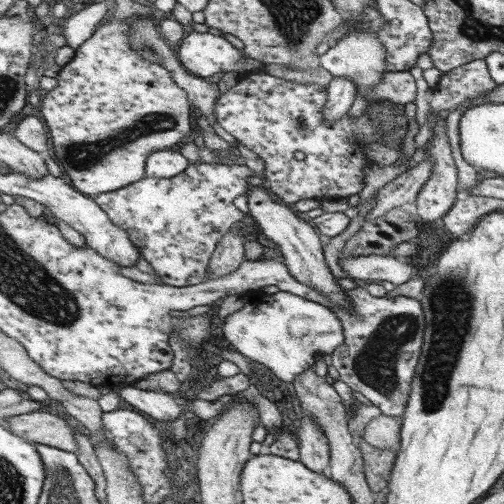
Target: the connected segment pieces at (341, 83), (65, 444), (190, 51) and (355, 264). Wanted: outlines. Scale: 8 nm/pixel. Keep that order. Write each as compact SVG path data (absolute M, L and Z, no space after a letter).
M334 75L328 84L328 105L324 108L327 122L339 122L339 118L347 115L351 104L357 96L357 83L349 77Z
M33 411L13 415L4 424L13 434L20 435L34 444L54 446L73 453L80 447L80 443L77 442L77 430L56 414Z
M192 31L178 48L179 60L189 72L209 78L219 72L259 72L261 62L245 58L243 50L237 50L222 35Z
M391 255L383 256L347 256L339 262L349 278L357 280L387 280L394 286L403 284L416 277L417 270L408 259L396 258Z

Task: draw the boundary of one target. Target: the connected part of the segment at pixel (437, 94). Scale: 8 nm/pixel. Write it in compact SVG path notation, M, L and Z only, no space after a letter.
M484 59L474 60L441 74L427 99L431 113L455 110L459 104L496 88Z

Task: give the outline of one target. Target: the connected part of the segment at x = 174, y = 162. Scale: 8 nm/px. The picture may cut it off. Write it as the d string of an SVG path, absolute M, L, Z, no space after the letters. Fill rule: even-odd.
M178 150L157 151L147 162L147 178L175 178L191 165L189 159Z

